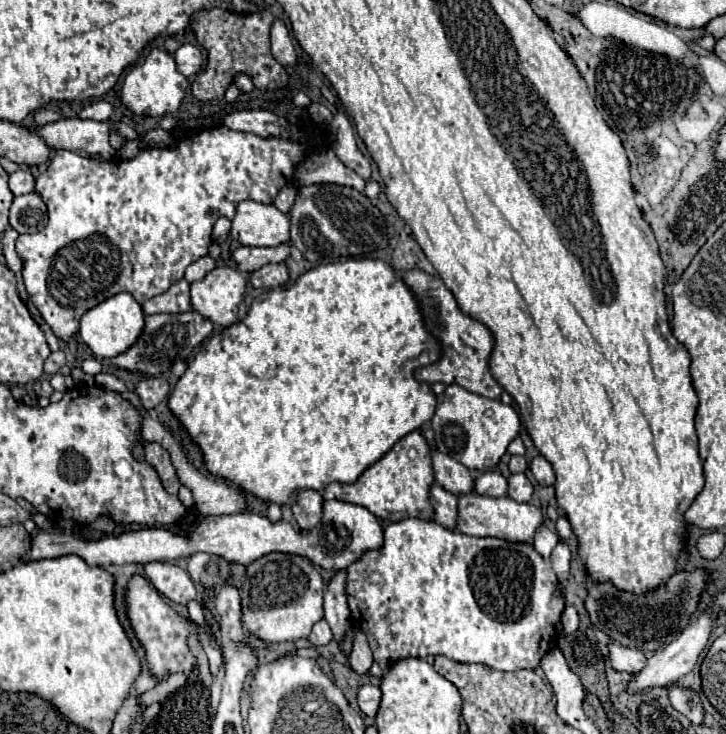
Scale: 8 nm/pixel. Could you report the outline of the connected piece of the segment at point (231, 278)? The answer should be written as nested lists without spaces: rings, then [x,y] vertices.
[[[213,268],[203,280],[191,284],[191,304],[213,324],[233,326],[245,294],[245,278],[235,268]]]

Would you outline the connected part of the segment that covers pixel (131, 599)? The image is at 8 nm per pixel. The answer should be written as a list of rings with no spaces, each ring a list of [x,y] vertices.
[[[135,574],[129,578],[127,592],[125,592],[125,606],[127,606],[127,618],[131,624],[131,630],[145,650],[145,658],[147,658],[147,666],[151,674],[159,680],[175,672],[183,672],[189,678],[193,678],[197,668],[197,658],[191,654],[187,646],[187,636],[189,634],[197,636],[197,624],[193,620],[183,618],[179,612],[175,612],[165,602],[165,598],[157,594],[153,584],[141,574]]]

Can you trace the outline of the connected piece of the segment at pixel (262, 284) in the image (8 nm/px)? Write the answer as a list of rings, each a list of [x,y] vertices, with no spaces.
[[[285,262],[265,264],[251,274],[251,284],[255,288],[279,288],[289,280],[289,266]]]

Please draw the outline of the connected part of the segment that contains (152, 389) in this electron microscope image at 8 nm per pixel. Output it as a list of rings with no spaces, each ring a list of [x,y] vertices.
[[[147,376],[147,378],[141,378],[137,384],[137,396],[143,410],[155,408],[163,398],[167,398],[167,394],[169,394],[169,384],[165,378]]]

